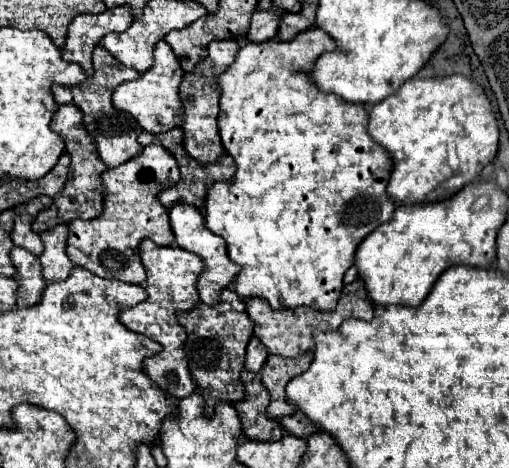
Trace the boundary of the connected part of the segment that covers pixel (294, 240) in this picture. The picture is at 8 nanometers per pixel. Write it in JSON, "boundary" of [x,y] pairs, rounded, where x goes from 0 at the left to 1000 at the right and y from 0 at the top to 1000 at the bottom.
{"boundary":[[[609,60],[597,73],[582,77],[578,85],[566,90],[550,90],[550,85],[523,85],[523,90],[483,90],[460,137],[448,141],[448,150],[440,158],[432,158],[428,175],[436,184],[436,205],[432,205],[432,248],[428,248],[428,274],[432,274],[432,291],[436,291],[436,308],[444,316],[444,325],[460,338],[464,346],[464,372],[456,380],[456,389],[424,389],[417,402],[409,402],[409,427],[405,427],[405,483],[436,504],[448,521],[448,543],[452,556],[460,556],[464,564],[475,568],[475,581],[464,590],[464,598],[452,607],[452,615],[475,632],[475,637],[491,637],[491,632],[511,632],[523,637],[527,650],[534,658],[585,658],[585,654],[609,654],[621,662],[652,662],[660,658],[660,645],[672,628],[672,594],[680,585],[680,577],[688,568],[695,568],[695,543],[703,521],[747,479],[762,474],[778,449],[778,436],[770,432],[770,423],[758,410],[762,397],[762,380],[770,368],[770,338],[762,333],[762,325],[739,308],[727,291],[723,291],[723,235],[719,222],[676,222],[676,214],[668,214],[668,205],[652,205],[644,197],[625,192],[625,184],[605,167],[605,150],[617,145],[621,128],[637,115],[637,111],[652,111],[660,107],[660,90],[629,60]]]}

